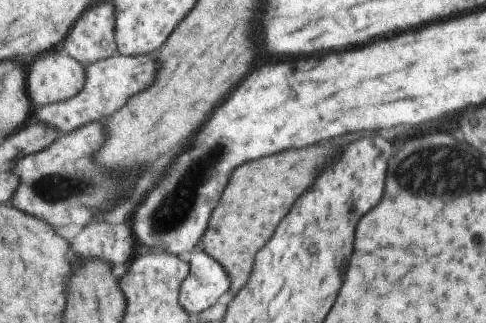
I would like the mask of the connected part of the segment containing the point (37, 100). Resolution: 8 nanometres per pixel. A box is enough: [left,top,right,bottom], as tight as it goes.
[27,47,87,111]

